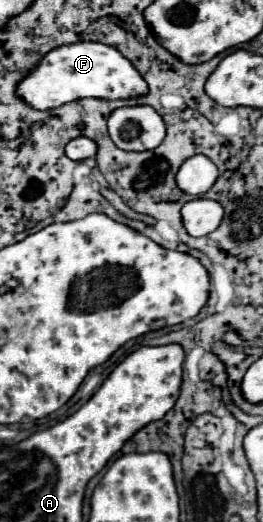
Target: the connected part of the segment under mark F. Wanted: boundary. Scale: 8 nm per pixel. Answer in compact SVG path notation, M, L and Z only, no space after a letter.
M92 41L60 45L48 51L40 59L40 63L32 67L28 75L16 85L16 97L38 111L54 109L64 103L84 99L84 97L128 99L128 97L140 97L146 91L148 91L146 81L126 57L122 57L110 45L92 43Z

